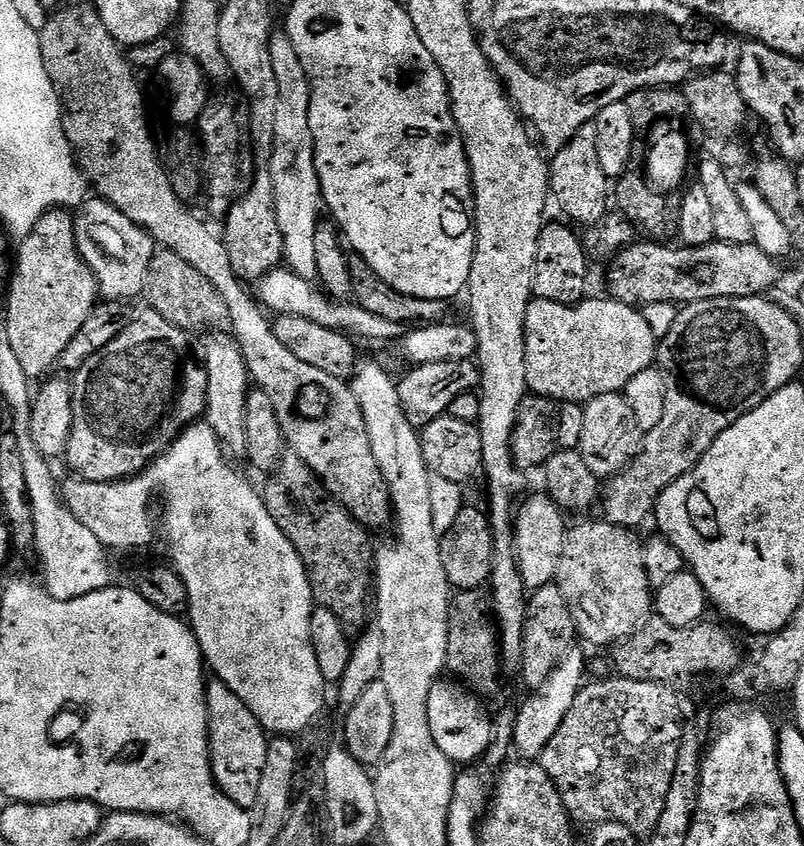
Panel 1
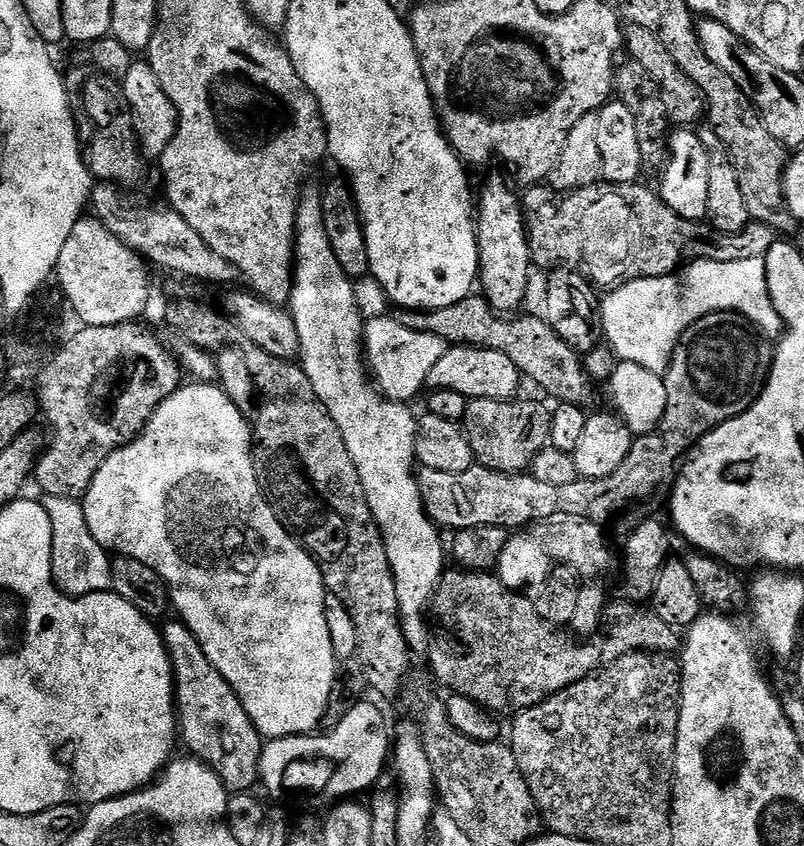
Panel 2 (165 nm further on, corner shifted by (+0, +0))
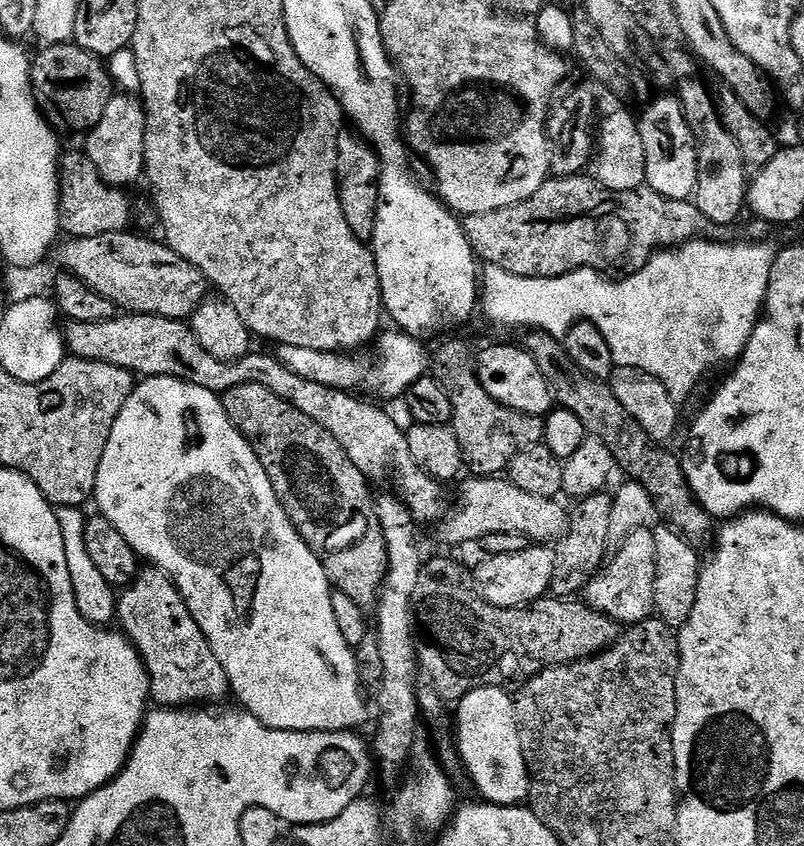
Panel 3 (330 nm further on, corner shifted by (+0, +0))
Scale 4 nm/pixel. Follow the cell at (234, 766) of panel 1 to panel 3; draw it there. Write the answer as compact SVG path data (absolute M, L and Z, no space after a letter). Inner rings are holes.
M141 571L119 593L116 614L123 635L144 661L153 705L178 709L185 706L212 706L215 700L229 695L228 679L226 670L222 670L222 662L214 658L214 650L210 650L202 630L198 630L198 622L194 622L180 592L163 572Z

